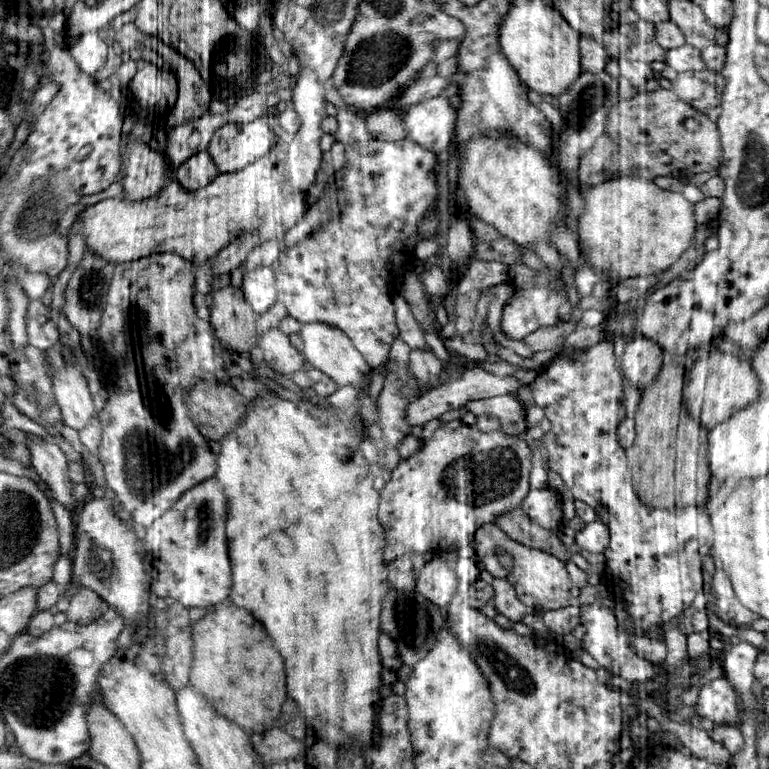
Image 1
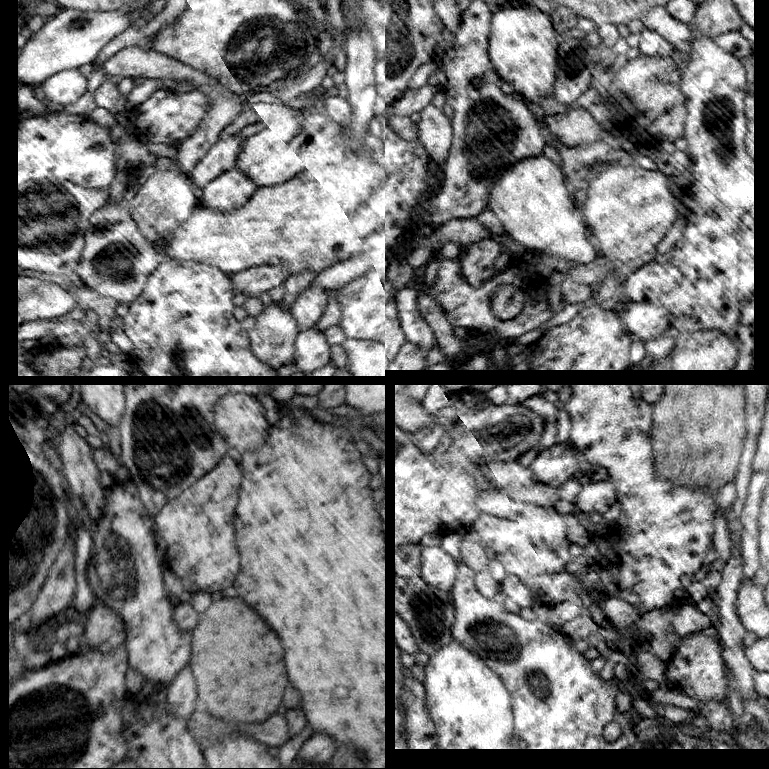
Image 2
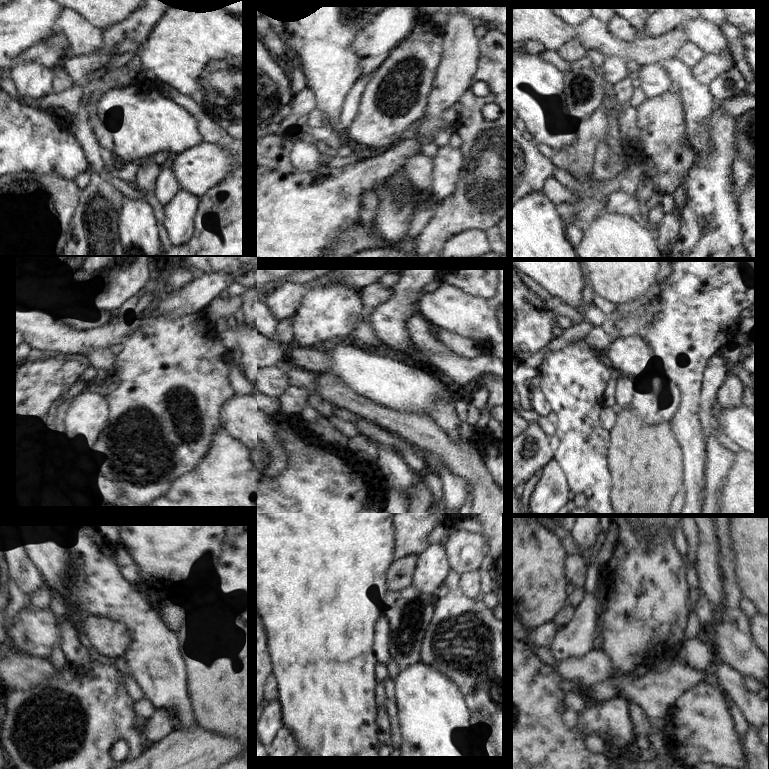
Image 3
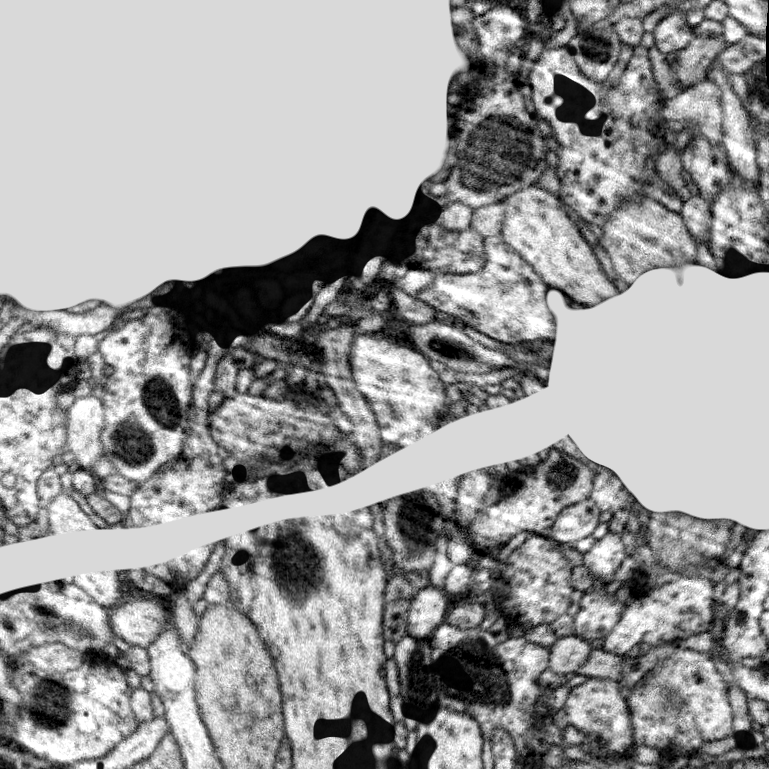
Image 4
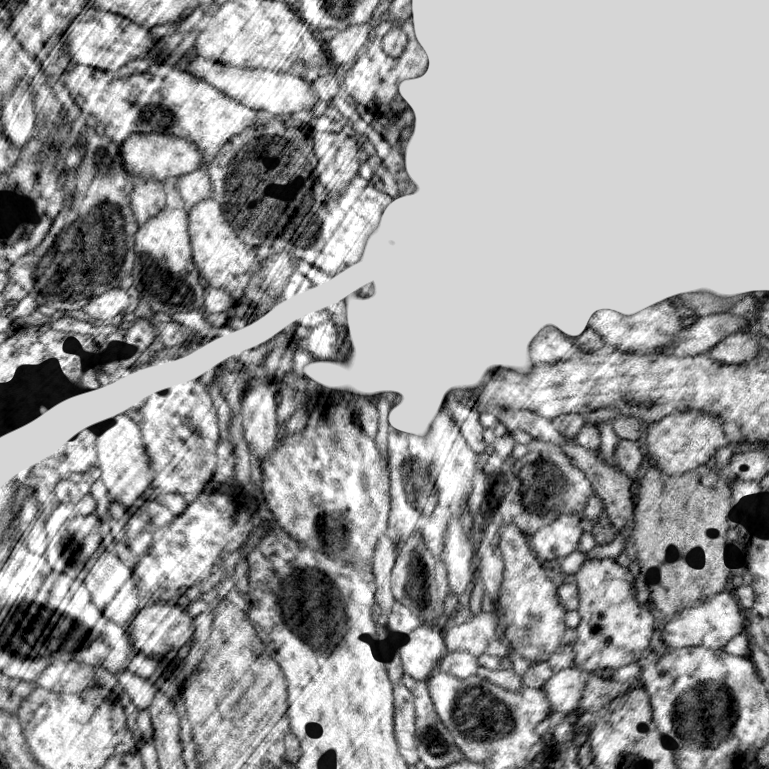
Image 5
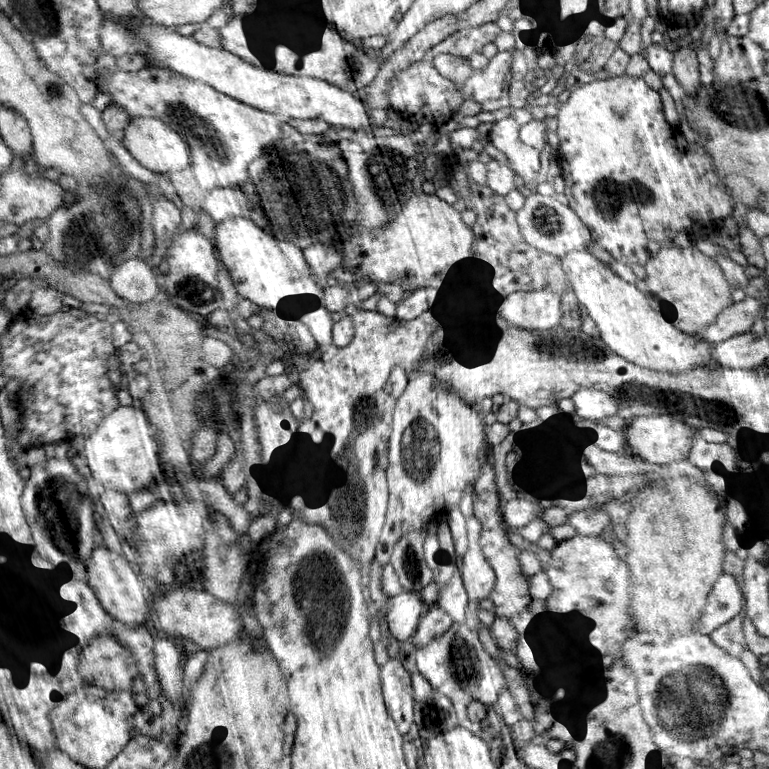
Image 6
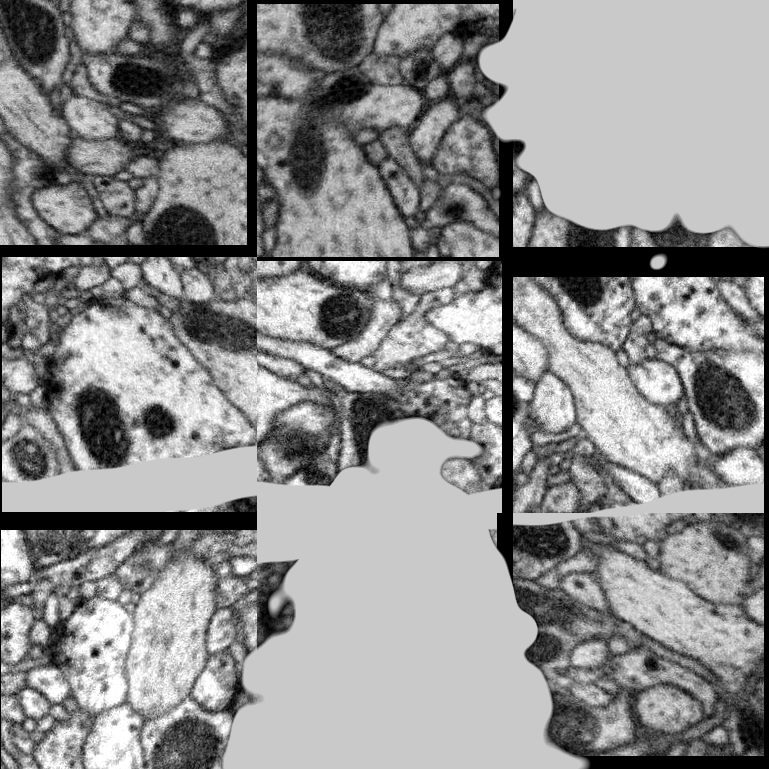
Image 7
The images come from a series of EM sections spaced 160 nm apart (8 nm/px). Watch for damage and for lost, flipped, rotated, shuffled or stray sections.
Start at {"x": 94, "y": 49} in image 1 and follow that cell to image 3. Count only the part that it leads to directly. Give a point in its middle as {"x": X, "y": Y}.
{"x": 32, "y": 81}

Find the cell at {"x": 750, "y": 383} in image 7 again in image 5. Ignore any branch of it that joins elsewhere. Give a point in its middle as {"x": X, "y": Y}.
{"x": 167, "y": 101}

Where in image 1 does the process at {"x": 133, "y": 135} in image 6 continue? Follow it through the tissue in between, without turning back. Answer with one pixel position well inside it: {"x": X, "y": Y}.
{"x": 231, "y": 148}

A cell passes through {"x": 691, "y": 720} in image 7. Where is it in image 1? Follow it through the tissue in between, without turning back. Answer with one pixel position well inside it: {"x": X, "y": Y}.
{"x": 714, "y": 389}

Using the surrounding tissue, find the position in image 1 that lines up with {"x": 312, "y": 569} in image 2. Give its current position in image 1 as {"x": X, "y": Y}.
{"x": 312, "y": 580}

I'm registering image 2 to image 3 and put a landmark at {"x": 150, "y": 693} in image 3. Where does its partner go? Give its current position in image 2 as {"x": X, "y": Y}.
{"x": 158, "y": 689}

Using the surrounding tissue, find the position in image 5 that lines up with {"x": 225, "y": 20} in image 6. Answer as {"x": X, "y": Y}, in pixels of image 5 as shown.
{"x": 219, "y": 16}

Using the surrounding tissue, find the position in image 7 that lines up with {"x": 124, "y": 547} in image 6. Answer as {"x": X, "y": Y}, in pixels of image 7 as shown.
{"x": 88, "y": 75}

